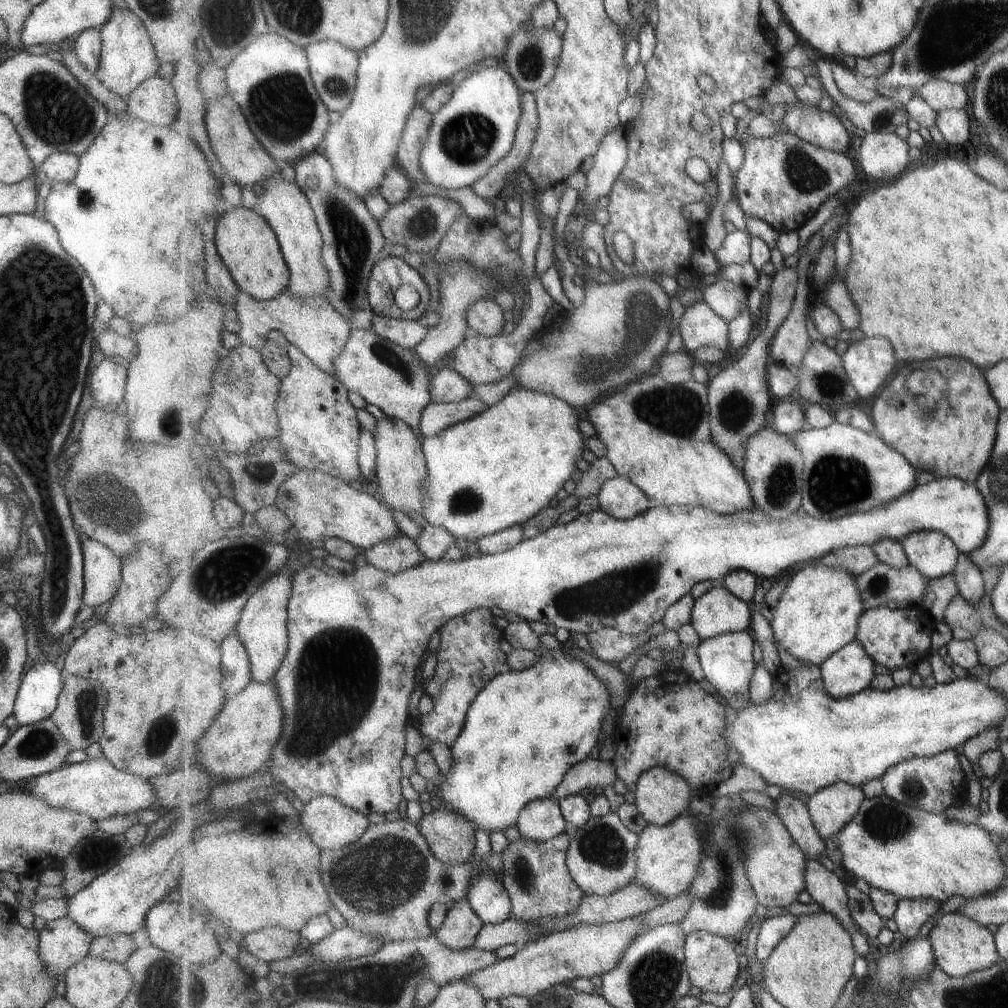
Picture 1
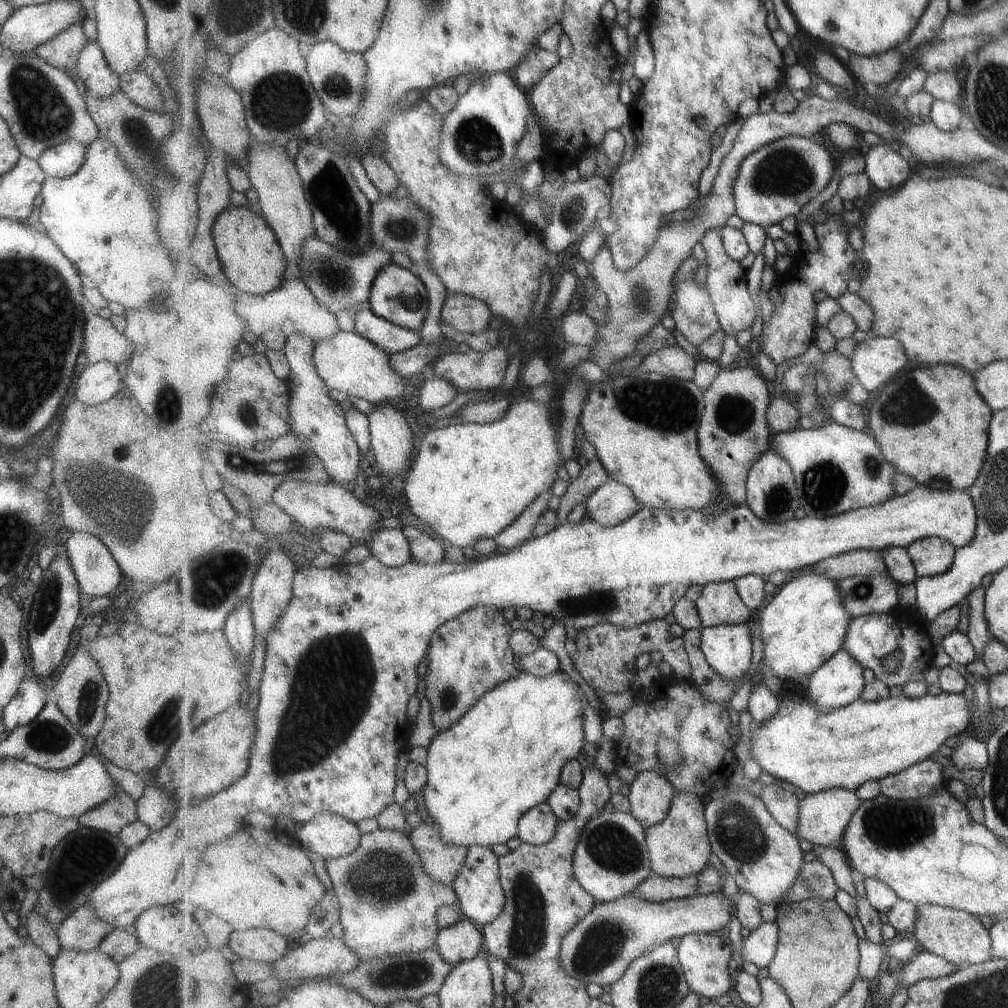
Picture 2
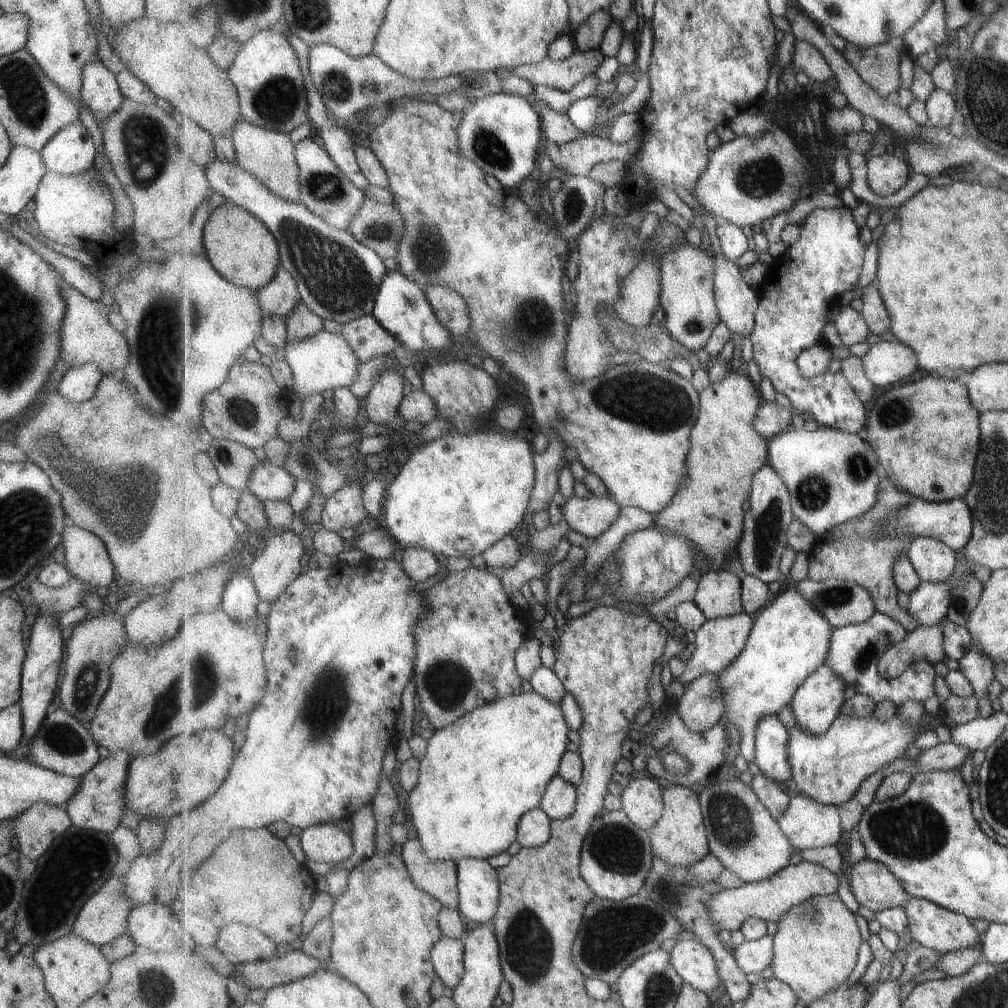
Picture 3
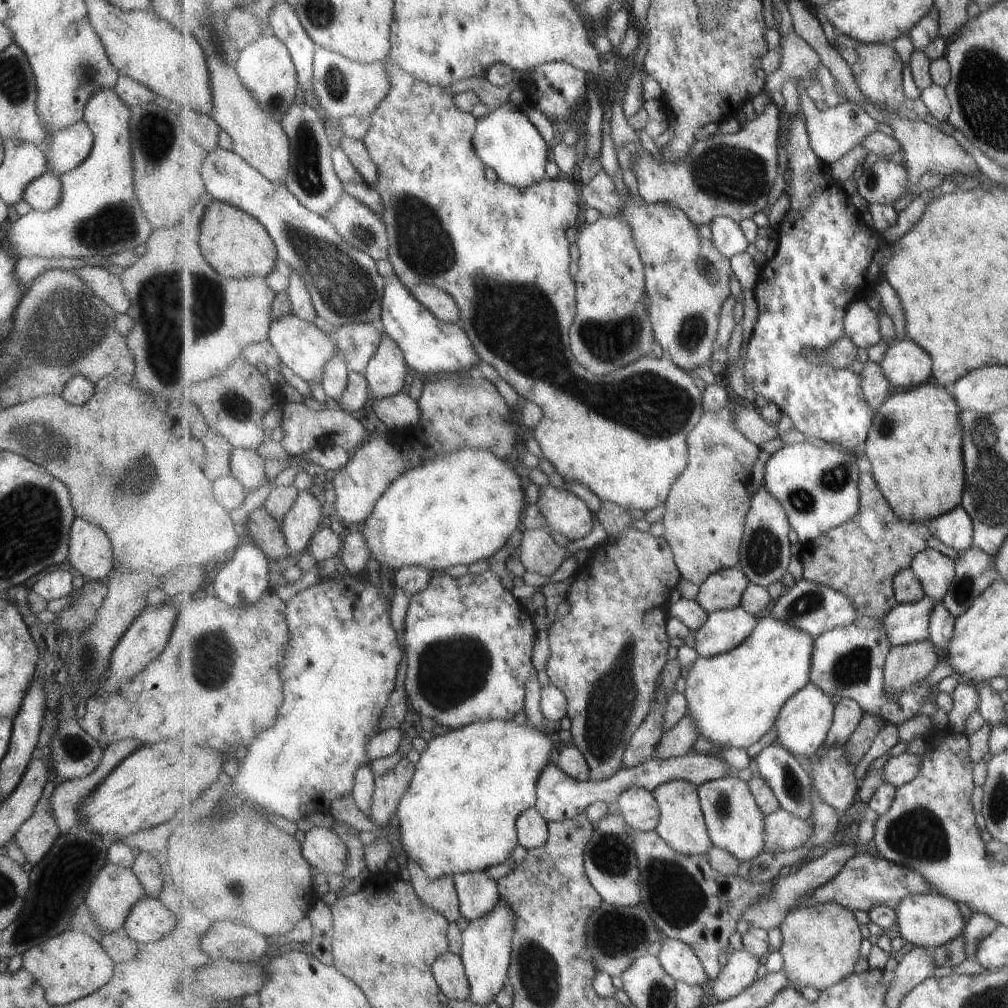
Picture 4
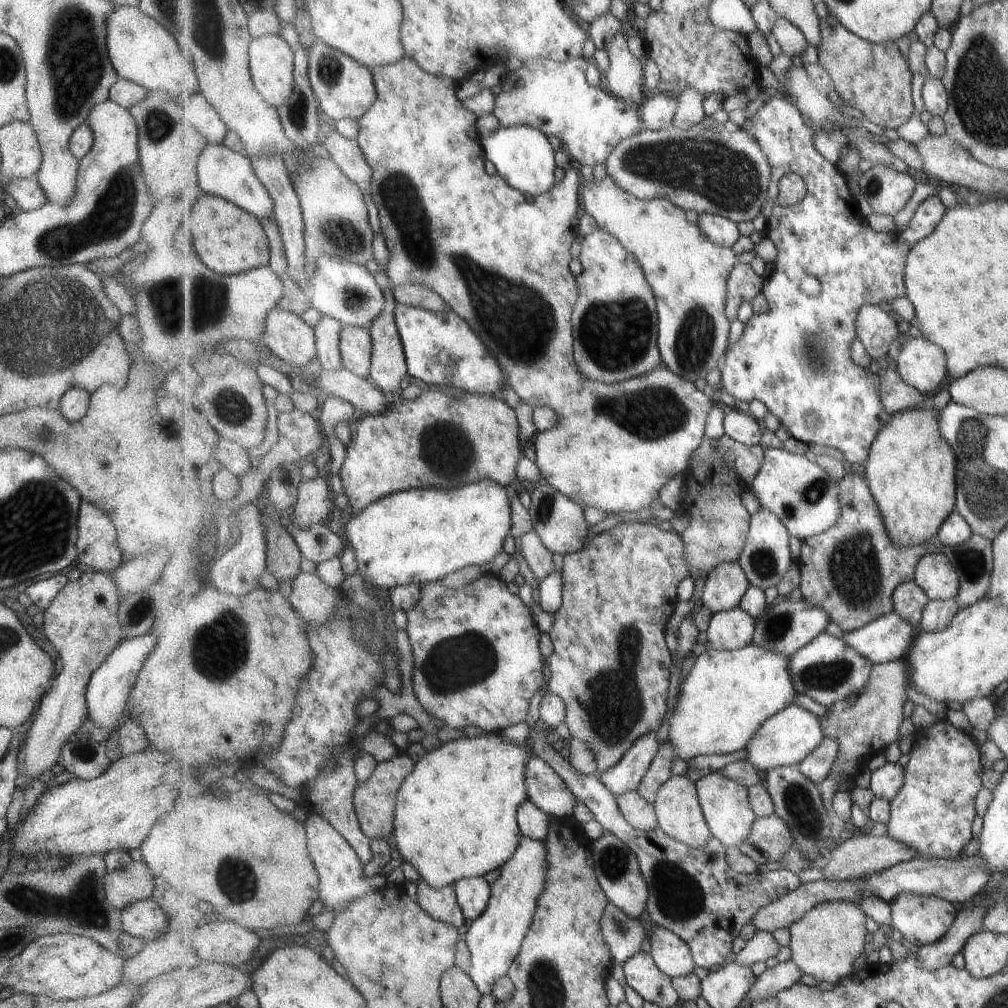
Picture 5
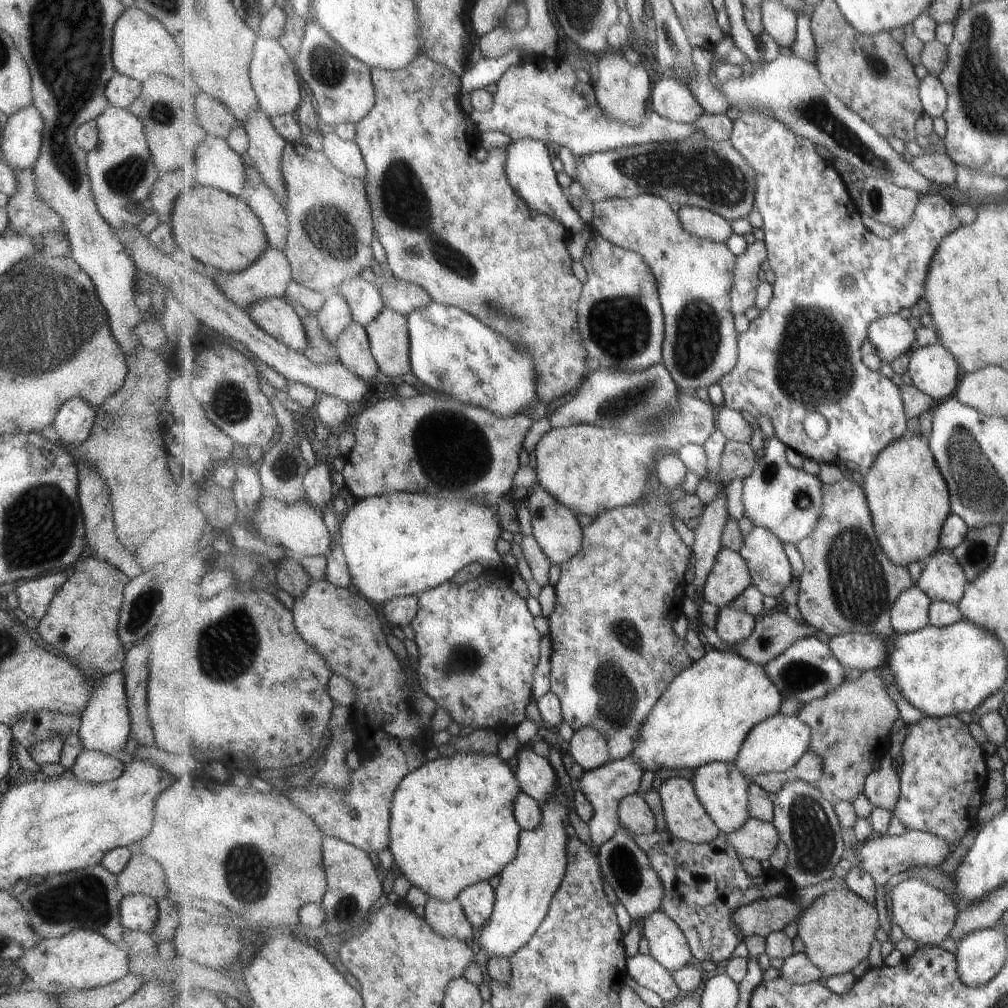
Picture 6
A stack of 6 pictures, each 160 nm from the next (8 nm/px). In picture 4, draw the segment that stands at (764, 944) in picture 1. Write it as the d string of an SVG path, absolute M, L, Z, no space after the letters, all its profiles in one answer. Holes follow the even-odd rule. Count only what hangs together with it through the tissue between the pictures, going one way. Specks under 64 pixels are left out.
M742 948L740 951L730 951L727 957L726 965L722 968L722 973L716 979L710 979L708 983L708 992L713 994L718 1001L728 1001L735 998L742 992L745 992L757 980L759 968L763 961L756 955L751 954L747 949Z

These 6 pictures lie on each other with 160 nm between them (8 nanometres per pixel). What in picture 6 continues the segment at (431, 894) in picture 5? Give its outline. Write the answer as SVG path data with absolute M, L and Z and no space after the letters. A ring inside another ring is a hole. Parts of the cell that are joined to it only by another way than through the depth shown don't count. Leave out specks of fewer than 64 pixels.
M429 896L422 912L433 930L441 936L447 936L447 938L455 936L463 941L475 936L474 927L469 923L462 903L458 899L442 902Z

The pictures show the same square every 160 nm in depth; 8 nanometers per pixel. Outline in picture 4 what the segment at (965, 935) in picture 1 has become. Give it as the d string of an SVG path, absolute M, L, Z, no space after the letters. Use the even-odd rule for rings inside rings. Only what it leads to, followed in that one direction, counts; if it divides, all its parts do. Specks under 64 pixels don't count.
M939 892L905 897L896 908L896 913L901 937L915 947L941 947L941 944L955 940L966 927L957 903Z

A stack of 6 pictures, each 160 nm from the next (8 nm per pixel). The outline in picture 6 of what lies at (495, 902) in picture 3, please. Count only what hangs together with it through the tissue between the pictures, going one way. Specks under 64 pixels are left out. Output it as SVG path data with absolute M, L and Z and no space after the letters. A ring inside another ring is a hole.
M477 882L463 890L458 900L462 903L469 923L475 929L482 929L491 920L495 911L495 891L489 882Z

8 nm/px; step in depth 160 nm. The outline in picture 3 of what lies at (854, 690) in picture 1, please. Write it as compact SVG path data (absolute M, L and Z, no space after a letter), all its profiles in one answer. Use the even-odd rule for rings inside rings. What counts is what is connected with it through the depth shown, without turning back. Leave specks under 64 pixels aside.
M823 664L813 676L811 676L801 688L792 701L792 711L796 720L796 726L803 728L809 734L825 734L831 724L837 720L842 709L846 705L845 689L847 684L841 676L837 676L829 664Z

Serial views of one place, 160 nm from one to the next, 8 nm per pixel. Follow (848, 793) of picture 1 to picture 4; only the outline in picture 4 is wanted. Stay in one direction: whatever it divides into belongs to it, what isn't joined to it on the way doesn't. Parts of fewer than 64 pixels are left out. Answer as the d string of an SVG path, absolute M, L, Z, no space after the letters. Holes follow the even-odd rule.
M779 809L766 818L764 852L779 854L808 845L813 826L812 818L802 819Z

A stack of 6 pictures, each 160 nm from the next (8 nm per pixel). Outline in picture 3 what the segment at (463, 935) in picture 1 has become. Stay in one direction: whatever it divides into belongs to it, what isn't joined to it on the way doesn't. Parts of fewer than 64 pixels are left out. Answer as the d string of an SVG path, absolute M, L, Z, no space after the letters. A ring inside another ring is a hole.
M443 936L441 941L435 944L432 954L434 970L449 991L453 991L455 986L459 986L461 978L465 976L464 958L463 940Z

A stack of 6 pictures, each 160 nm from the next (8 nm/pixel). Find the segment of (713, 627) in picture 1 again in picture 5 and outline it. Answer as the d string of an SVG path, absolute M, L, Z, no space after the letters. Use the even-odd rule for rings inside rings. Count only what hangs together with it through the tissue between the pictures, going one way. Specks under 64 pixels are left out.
M721 563L707 576L702 602L715 613L737 608L751 585L739 563Z

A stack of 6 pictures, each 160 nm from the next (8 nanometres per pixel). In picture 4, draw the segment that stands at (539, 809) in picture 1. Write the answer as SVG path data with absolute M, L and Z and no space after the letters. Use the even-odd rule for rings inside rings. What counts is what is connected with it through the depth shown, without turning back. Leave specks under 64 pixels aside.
M531 807L518 816L516 822L518 839L527 850L536 849L548 843L550 830L548 820L536 809Z

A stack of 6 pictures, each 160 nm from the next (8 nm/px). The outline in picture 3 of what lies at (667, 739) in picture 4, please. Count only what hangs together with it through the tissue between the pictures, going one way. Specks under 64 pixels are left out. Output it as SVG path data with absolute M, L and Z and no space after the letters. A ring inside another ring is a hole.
M703 674L688 684L687 692L680 700L679 714L694 732L713 728L727 712L723 692L719 688L719 675Z

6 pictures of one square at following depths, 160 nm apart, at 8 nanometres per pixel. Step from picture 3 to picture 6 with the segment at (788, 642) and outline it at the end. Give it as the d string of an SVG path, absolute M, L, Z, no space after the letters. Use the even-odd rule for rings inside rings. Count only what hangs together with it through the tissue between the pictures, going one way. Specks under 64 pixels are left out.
M712 649L679 674L667 688L667 692L659 698L659 702L655 704L655 712L651 712L647 726L643 728L643 738L634 755L639 758L645 771L699 769L716 761L735 763L751 730L780 714L784 700L781 690L767 675L765 666L739 656L732 649Z

